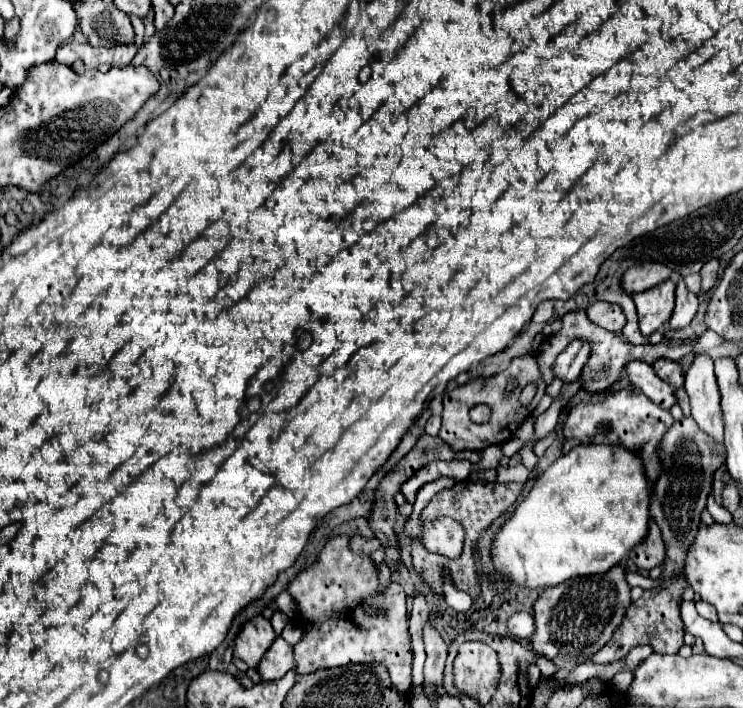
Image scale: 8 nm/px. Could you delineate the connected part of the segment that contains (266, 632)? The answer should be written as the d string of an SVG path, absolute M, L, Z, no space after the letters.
M257 615L249 621L245 621L235 637L235 649L233 655L243 659L249 667L257 667L263 653L269 649L269 645L275 639L275 631L269 623L269 619Z

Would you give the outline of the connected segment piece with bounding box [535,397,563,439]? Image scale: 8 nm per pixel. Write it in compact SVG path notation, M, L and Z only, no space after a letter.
M555 397L553 403L551 403L551 407L549 407L543 415L539 415L539 417L535 419L535 433L537 433L537 439L545 437L549 431L555 429L557 417L559 417L559 413L561 413L561 407L563 407L563 403L559 401L559 397Z

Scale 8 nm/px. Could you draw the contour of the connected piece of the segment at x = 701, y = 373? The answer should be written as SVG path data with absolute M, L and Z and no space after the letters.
M695 355L689 371L685 373L685 389L691 399L691 417L697 425L713 437L715 447L723 449L723 415L721 391L709 355Z

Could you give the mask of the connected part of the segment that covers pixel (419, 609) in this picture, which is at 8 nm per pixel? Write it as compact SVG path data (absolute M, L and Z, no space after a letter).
M423 593L413 595L413 609L409 617L411 633L411 651L413 651L413 685L423 683L423 663L425 663L425 645L423 645L423 627L429 623L429 605Z

